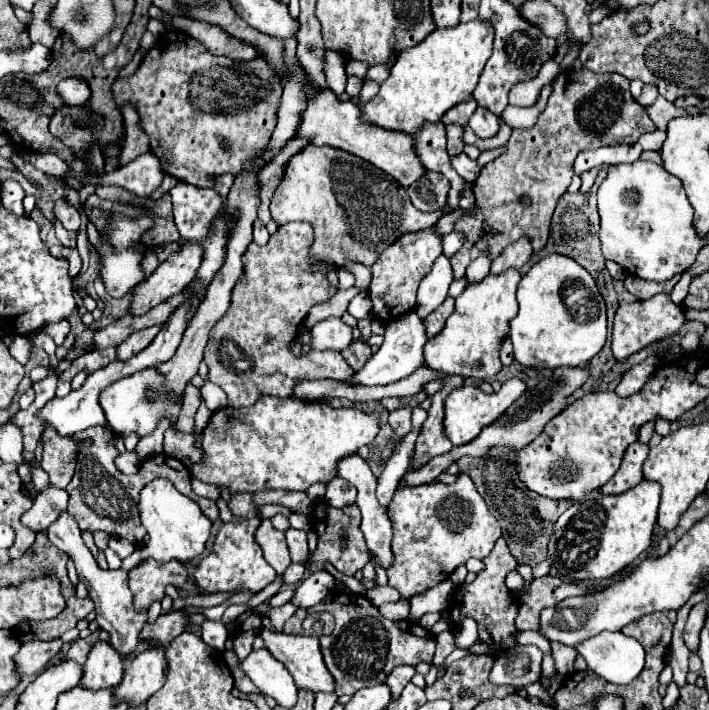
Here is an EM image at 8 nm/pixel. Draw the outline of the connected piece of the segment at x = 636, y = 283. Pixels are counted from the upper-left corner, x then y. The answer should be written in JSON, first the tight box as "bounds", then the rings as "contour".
{"bounds":[625,275,679,299],"contour":[[[627,275],[625,287],[627,287],[627,291],[633,293],[637,299],[649,299],[649,297],[653,297],[653,295],[657,295],[657,293],[663,293],[663,291],[665,291],[665,293],[671,293],[671,289],[675,287],[677,281],[679,281],[679,279],[671,277],[671,279],[663,281],[663,283],[655,283],[655,281],[639,279],[639,277],[635,277],[635,275]]]}

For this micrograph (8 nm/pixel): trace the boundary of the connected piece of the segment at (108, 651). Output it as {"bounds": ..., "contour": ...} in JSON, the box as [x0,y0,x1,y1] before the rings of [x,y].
{"bounds":[81,639,125,689],"contour":[[[97,639],[87,657],[85,677],[81,679],[81,685],[87,689],[117,687],[123,679],[123,661],[125,657],[109,641]]]}

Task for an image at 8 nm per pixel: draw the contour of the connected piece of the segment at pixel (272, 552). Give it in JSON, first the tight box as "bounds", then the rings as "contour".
{"bounds":[255,519,291,575],"contour":[[[263,519],[255,531],[255,539],[263,549],[265,561],[277,571],[277,575],[283,575],[283,571],[291,565],[291,555],[287,549],[285,533],[273,529],[269,519]]]}

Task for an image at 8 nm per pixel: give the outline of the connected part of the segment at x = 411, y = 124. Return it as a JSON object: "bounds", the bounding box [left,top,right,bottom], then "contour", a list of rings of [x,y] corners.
{"bounds":[361,19,493,135],"contour":[[[487,19],[435,29],[421,45],[399,53],[389,77],[381,83],[379,93],[369,103],[361,105],[365,121],[409,135],[425,121],[439,121],[453,105],[471,99],[479,75],[491,57],[491,49],[493,23]]]}

